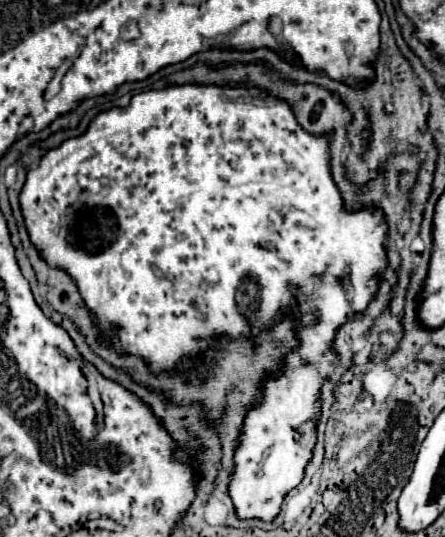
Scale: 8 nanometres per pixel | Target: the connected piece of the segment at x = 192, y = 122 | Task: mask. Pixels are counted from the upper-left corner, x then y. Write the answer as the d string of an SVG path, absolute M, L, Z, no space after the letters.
M175 86L175 88L165 88L165 90L141 92L131 98L131 104L127 108L113 108L113 110L101 112L91 122L87 134L63 142L57 150L49 150L39 162L39 166L29 170L19 202L21 202L21 210L23 210L23 218L25 218L31 242L39 248L41 256L51 266L65 268L73 276L87 308L95 314L97 328L105 332L111 326L119 326L117 334L113 336L115 346L121 352L143 356L153 372L191 366L191 360L189 360L191 354L195 350L205 350L211 334L229 334L235 338L247 330L247 316L243 316L235 304L235 290L241 284L241 278L253 276L261 288L261 308L259 312L255 312L255 324L251 328L267 326L271 322L271 316L279 308L291 302L293 294L301 298L301 308L299 308L301 324L303 324L301 346L293 354L289 354L285 374L279 376L277 380L267 380L263 404L249 410L245 426L243 426L243 434L239 438L239 448L235 452L235 472L231 476L231 486L229 486L229 494L235 502L235 510L239 518L271 520L273 516L277 516L285 494L303 480L303 470L315 446L315 426L319 422L319 388L321 388L321 382L331 374L333 360L335 360L331 352L331 342L333 342L335 330L347 320L349 312L367 306L367 302L375 294L375 288L377 288L375 276L387 262L387 256L383 250L387 226L383 224L383 214L379 210L371 212L369 208L365 208L353 214L343 210L341 198L337 194L337 188L329 172L329 152L327 152L329 136L323 136L323 138L311 136L297 124L293 110L287 102L269 100L269 106L267 106L261 100L249 98L249 96L259 96L253 92L257 90L215 88L215 86Z

